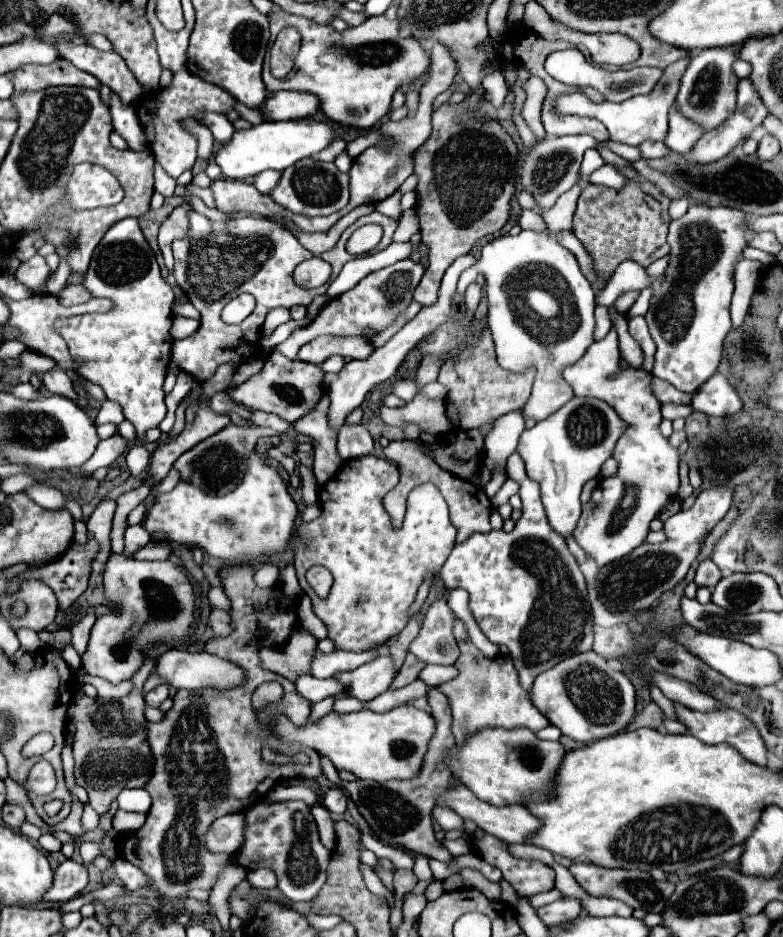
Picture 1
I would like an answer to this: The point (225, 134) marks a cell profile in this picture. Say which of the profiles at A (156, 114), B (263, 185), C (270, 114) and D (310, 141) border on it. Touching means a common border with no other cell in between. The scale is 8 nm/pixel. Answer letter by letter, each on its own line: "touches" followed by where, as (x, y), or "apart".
A: touches (211, 111)
B: apart
C: apart
D: touches (230, 138)

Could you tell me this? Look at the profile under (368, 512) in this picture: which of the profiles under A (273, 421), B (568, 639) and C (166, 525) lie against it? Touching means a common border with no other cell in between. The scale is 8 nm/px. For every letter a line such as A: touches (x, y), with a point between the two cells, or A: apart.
A: apart
B: touches (446, 559)
C: touches (294, 533)

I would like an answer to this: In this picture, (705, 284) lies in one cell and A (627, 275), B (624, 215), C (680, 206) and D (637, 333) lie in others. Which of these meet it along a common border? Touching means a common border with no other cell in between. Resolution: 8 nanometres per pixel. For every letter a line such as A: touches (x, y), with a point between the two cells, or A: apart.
A: touches (660, 283)
B: touches (666, 237)
C: touches (683, 214)
D: touches (652, 340)

